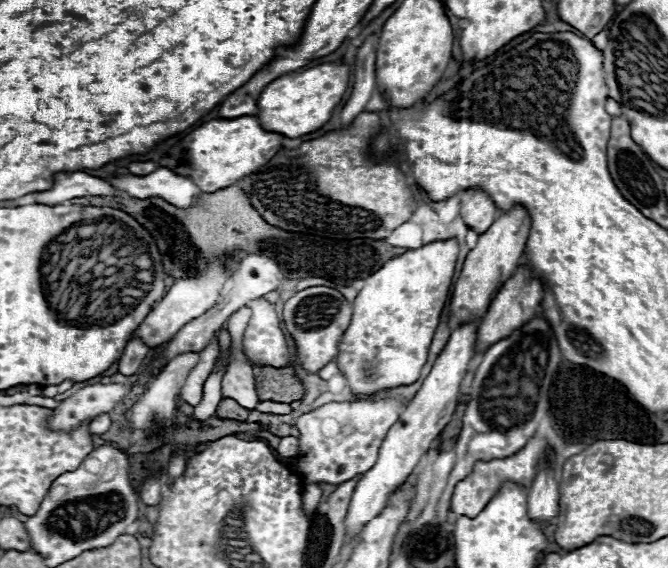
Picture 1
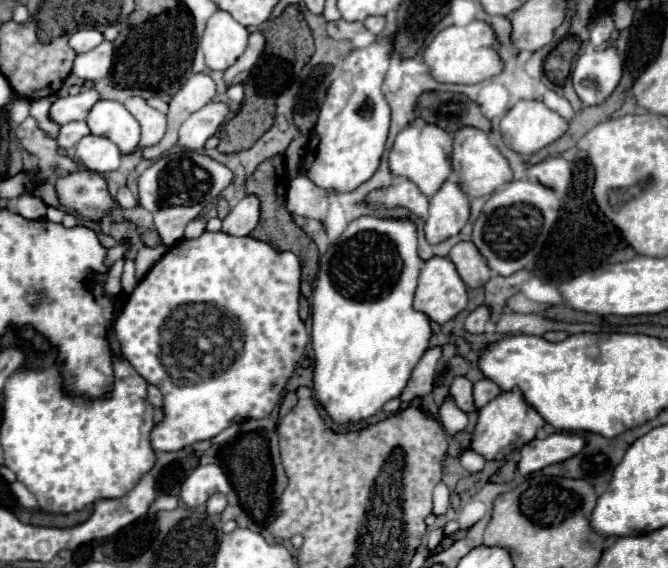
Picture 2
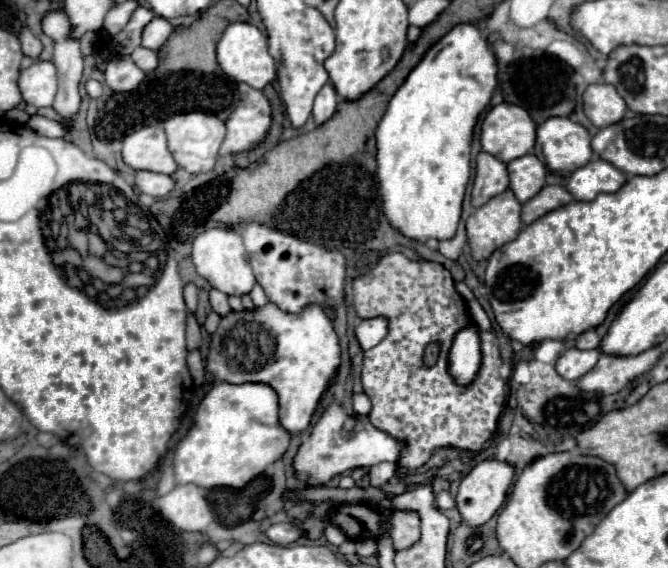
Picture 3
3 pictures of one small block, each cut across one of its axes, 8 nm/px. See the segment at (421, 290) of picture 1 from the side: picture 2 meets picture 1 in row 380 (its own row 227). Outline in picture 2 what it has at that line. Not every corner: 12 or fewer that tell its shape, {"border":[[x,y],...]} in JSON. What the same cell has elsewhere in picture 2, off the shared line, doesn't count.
{"border":[[360,216],[320,258],[314,400],[356,424],[428,348],[410,220]]}

